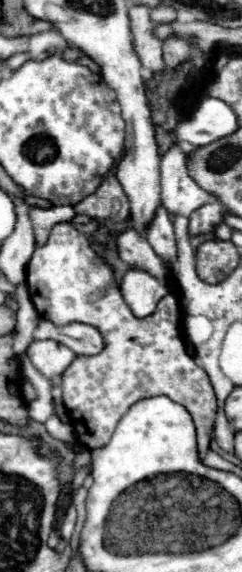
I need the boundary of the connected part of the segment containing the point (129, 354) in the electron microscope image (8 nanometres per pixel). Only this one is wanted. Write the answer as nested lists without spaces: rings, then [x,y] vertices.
[[[58,223],[46,245],[36,247],[28,267],[26,285],[38,313],[52,323],[88,323],[96,327],[104,339],[104,349],[98,355],[77,356],[62,373],[62,399],[68,409],[76,439],[86,449],[104,447],[116,423],[140,399],[166,395],[174,403],[186,407],[196,425],[198,455],[206,455],[212,425],[216,419],[216,397],[208,373],[194,363],[180,333],[180,305],[176,293],[168,293],[148,317],[136,317],[126,305],[120,285],[114,279],[114,269],[102,259],[74,225]]]

